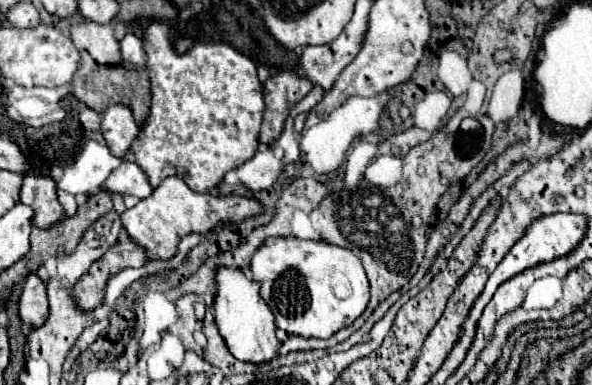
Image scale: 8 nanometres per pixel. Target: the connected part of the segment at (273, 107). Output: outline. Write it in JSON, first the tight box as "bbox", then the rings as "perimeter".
{"bbox":[259,72,313,146],"perimeter":[[[279,72],[263,84],[265,112],[263,124],[259,130],[259,142],[269,146],[277,140],[285,128],[289,110],[311,92],[313,84],[307,78],[297,76],[295,72]]]}

